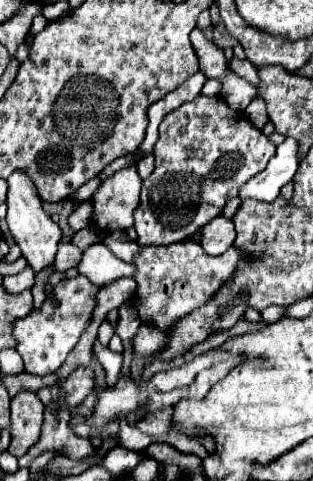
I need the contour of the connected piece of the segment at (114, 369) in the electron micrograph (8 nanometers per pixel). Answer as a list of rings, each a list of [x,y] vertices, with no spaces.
[[[102,348],[102,350],[98,350],[98,352],[106,352],[106,354],[102,354],[100,356],[100,360],[106,356],[106,362],[102,364],[104,366],[104,370],[106,370],[106,380],[108,380],[108,384],[112,386],[112,384],[116,384],[116,380],[118,380],[118,374],[120,374],[120,368],[122,368],[122,356],[120,354],[114,354],[110,348]]]

